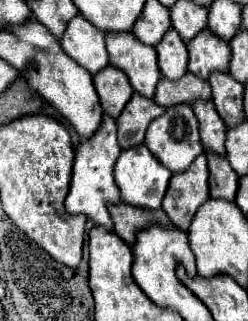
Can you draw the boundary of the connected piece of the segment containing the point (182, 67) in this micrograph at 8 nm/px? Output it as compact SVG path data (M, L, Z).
M170 28L162 42L156 44L156 52L158 52L158 66L160 72L170 78L170 80L178 80L188 72L188 50L184 40L180 38L180 34L176 34L174 28Z

